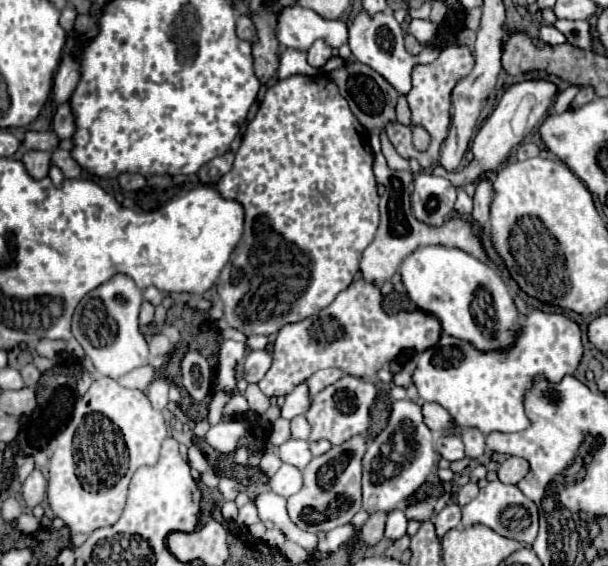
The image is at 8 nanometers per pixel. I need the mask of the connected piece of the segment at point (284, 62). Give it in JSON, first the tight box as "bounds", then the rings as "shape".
{"bounds":[279,49,321,79],"shape":[[[285,49],[279,59],[279,79],[291,77],[291,75],[317,75],[321,69],[311,67],[307,63],[307,51],[299,49]]]}

